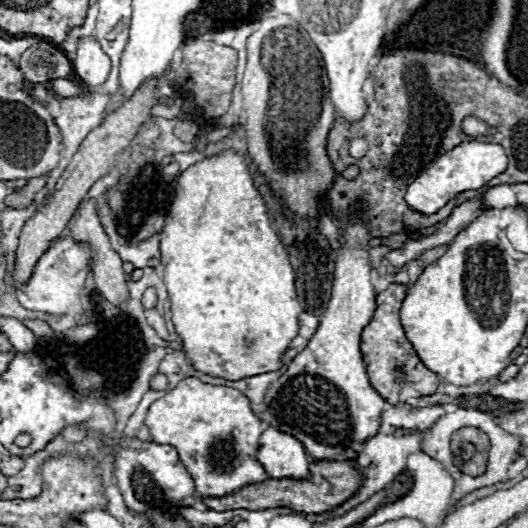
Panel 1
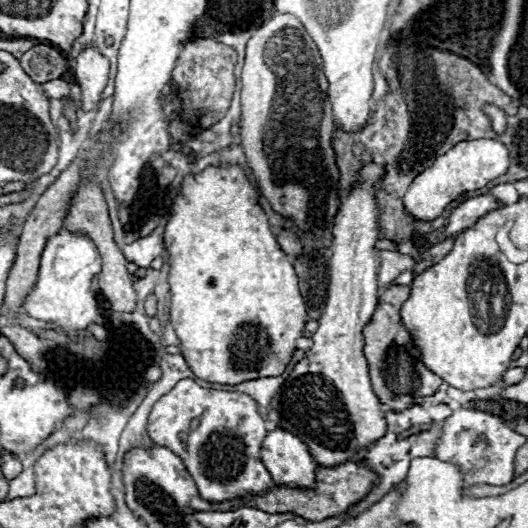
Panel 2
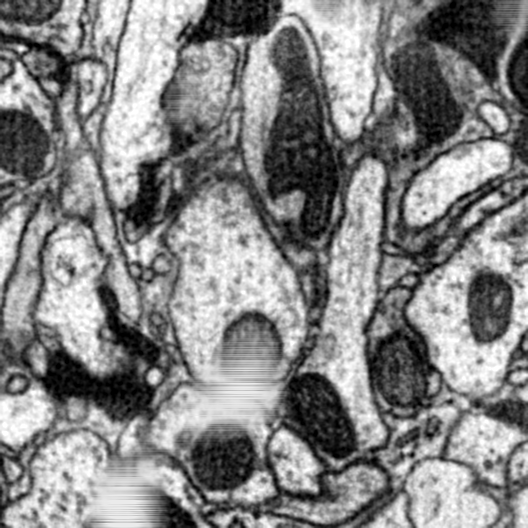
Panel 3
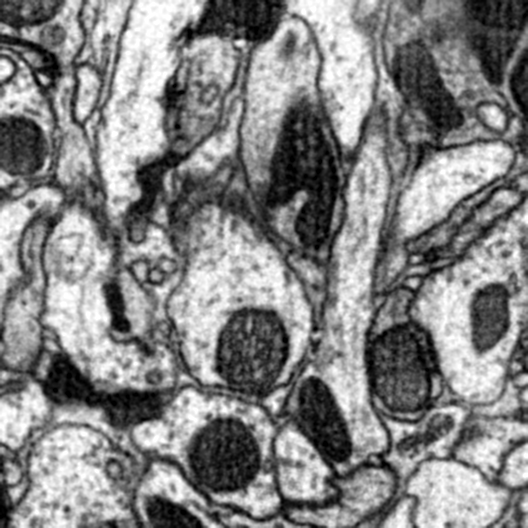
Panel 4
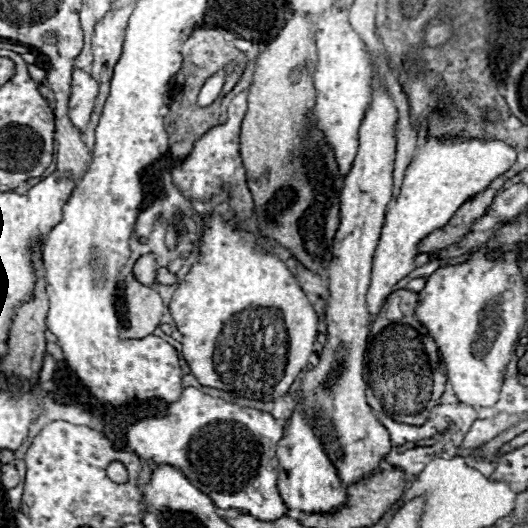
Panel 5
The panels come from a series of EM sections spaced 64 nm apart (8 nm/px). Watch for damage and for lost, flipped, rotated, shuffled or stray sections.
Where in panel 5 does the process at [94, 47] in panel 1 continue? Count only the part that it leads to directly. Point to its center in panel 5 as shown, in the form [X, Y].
[82, 101]

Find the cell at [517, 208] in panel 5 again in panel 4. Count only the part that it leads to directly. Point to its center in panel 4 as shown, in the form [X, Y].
[504, 200]

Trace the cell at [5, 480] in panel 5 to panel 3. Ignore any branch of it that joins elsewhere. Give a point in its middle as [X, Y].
[13, 471]

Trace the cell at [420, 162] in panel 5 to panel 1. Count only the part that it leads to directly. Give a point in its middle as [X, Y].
[471, 165]

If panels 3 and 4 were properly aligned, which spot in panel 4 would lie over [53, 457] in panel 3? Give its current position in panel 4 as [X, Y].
[53, 457]

